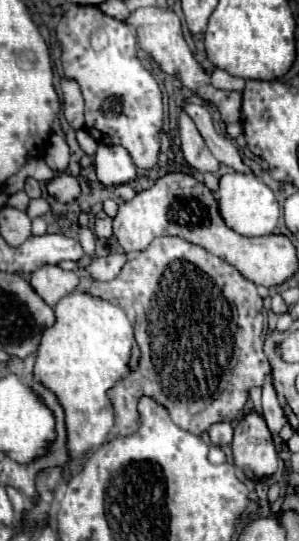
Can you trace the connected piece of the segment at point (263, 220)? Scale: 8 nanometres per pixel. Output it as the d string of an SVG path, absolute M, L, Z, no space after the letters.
M227 173L221 177L219 181L219 209L221 215L225 219L225 223L229 223L229 227L233 227L233 231L247 235L247 237L255 237L255 235L271 235L277 221L279 221L279 203L273 195L273 191L255 175L237 175Z

